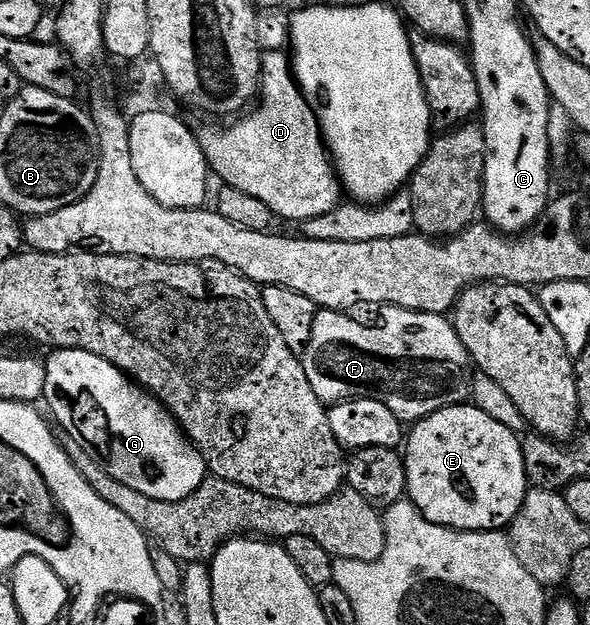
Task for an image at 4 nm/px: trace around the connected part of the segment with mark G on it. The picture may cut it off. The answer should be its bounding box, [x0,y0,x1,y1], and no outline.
[43,348,209,500]

